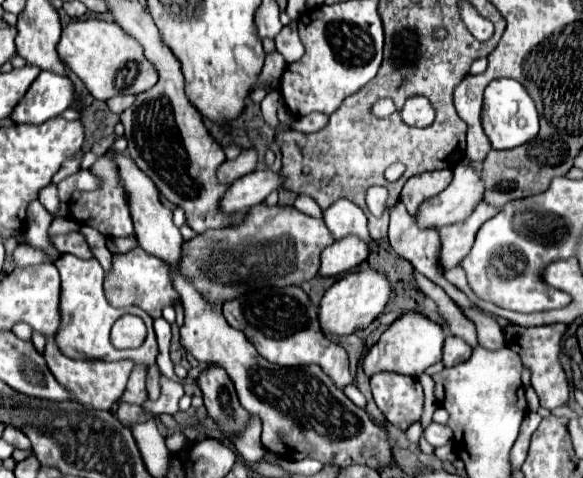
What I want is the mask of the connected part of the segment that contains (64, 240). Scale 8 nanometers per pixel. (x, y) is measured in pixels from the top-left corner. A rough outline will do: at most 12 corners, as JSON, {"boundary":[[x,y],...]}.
{"boundary":[[79,231],[49,235],[59,253],[93,259],[87,239]]}

